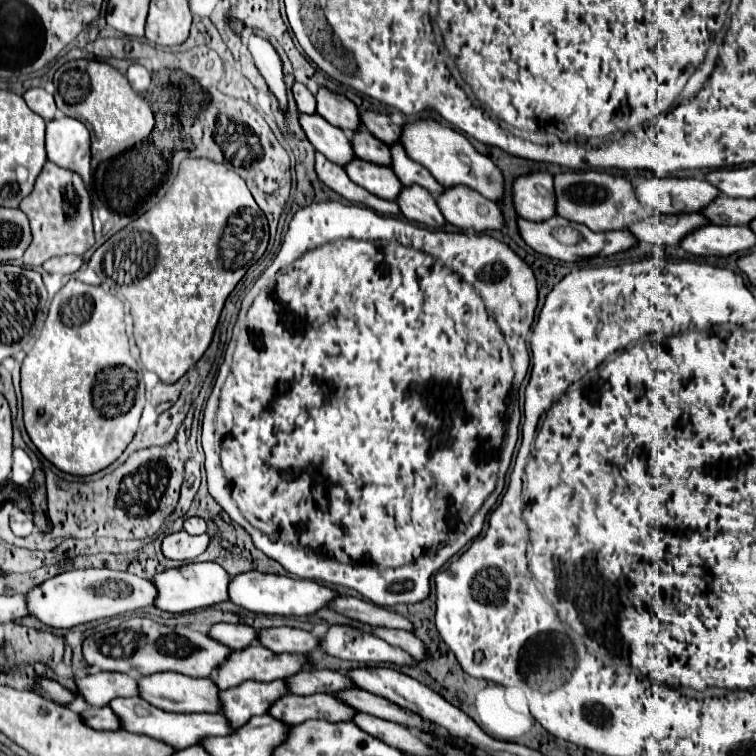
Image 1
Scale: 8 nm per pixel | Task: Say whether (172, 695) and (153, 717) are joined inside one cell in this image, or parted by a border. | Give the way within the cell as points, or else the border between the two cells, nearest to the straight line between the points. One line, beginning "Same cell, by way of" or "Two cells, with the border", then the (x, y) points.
Two cells, with the border (138, 695), (149, 704), (167, 712), (220, 713)

